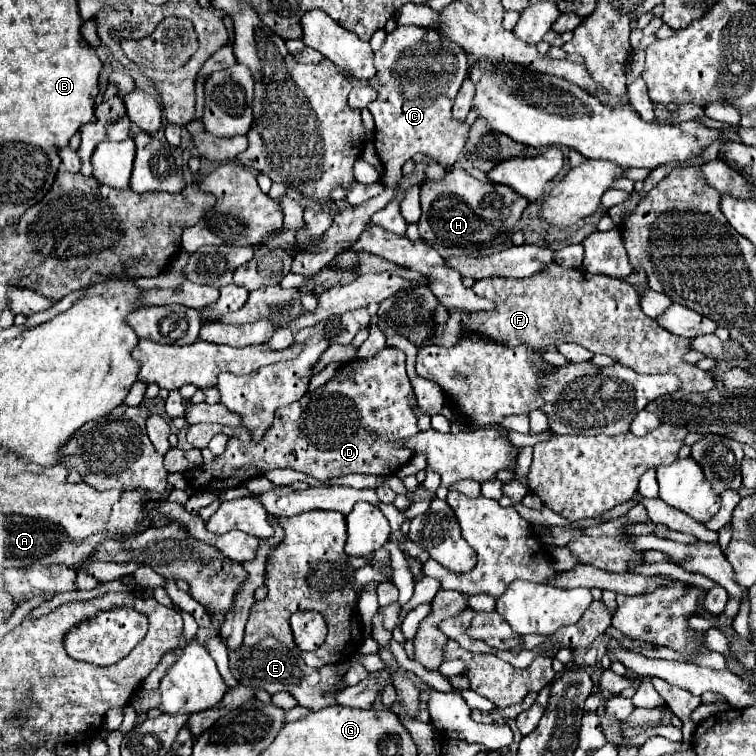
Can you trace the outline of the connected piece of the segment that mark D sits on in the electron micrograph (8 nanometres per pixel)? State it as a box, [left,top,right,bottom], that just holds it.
[182,347,418,491]

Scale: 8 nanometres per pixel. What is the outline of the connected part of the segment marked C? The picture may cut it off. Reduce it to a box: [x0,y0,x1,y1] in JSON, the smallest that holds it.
[368,25,468,185]

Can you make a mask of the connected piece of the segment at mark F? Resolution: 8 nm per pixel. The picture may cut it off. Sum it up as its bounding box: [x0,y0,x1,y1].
[430,265,716,393]

